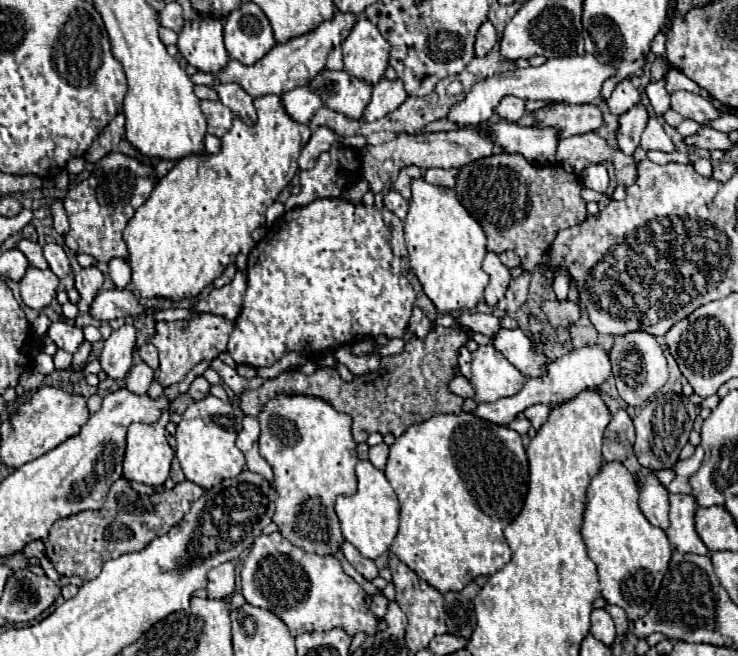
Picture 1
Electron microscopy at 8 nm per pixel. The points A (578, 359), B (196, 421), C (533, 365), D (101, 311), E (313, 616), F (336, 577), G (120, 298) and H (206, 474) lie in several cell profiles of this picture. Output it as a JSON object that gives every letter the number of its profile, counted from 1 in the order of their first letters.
{"A":1,"B":2,"C":3,"D":4,"E":5,"F":5,"G":4,"H":2}

